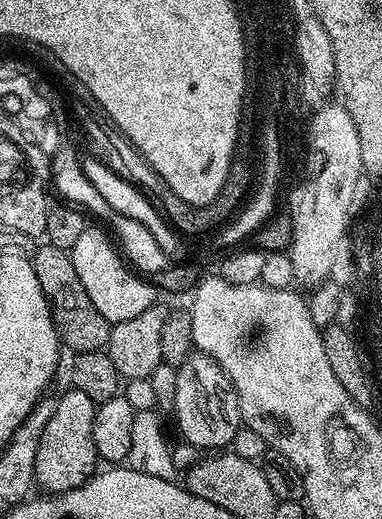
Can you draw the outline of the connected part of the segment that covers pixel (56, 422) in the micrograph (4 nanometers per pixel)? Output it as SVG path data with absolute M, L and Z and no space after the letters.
M72 388L66 390L65 395L57 398L55 412L51 420L47 420L43 436L39 436L39 452L35 452L35 482L49 496L78 490L88 478L93 477L99 466L93 435L98 403L93 402L91 396L86 396L84 392Z

